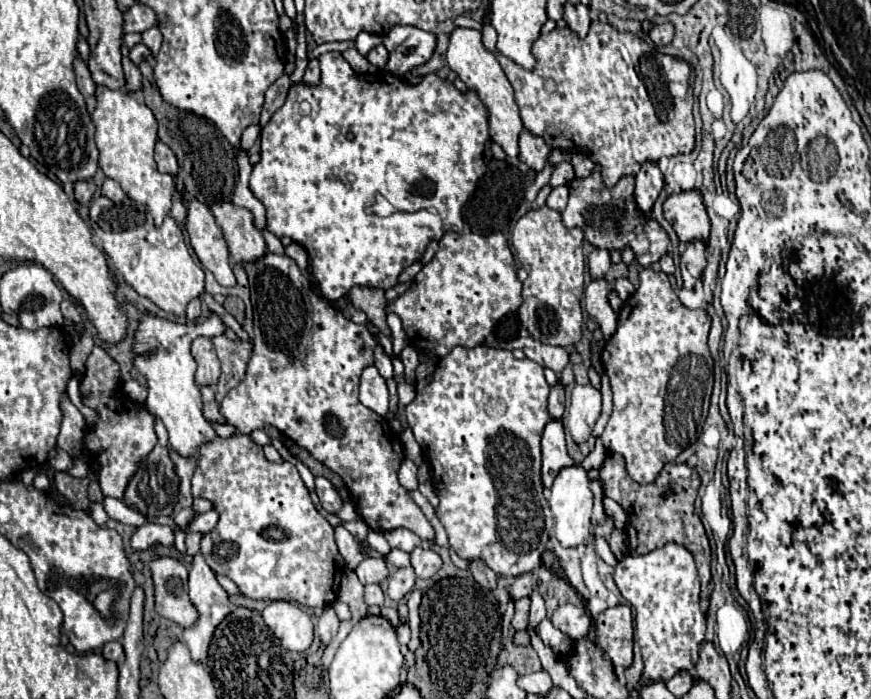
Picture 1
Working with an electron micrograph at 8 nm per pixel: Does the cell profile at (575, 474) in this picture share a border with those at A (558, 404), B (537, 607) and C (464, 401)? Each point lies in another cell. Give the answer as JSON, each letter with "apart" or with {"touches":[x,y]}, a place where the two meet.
{"A":"apart","B":"apart","C":{"touches":[550,512]}}

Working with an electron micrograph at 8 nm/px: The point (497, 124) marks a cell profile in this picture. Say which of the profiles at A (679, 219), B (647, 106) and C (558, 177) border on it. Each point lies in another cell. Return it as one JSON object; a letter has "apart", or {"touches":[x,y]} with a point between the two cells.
{"A":"apart","B":{"touches":[506,78]},"C":"apart"}

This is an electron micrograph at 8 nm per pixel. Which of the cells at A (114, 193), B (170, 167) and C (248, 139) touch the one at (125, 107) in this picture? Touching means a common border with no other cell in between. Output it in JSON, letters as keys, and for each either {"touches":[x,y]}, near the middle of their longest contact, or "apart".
{"A":{"touches":[118,184]},"B":{"touches":[156,163]},"C":"apart"}

